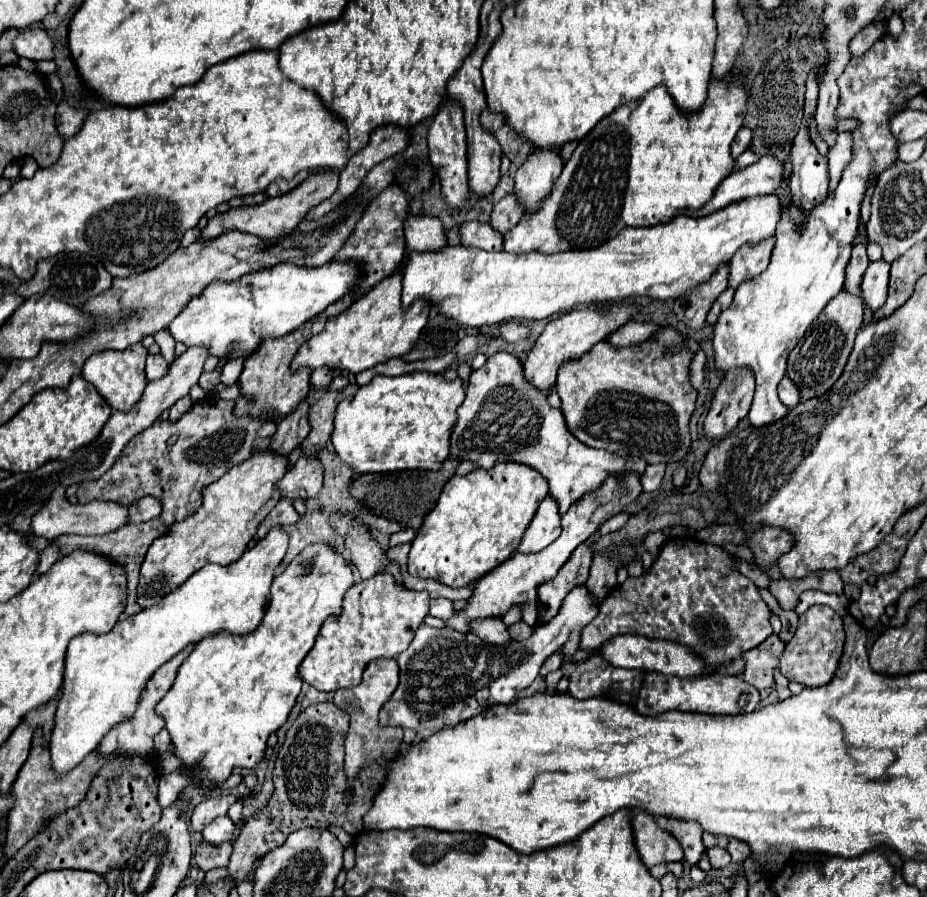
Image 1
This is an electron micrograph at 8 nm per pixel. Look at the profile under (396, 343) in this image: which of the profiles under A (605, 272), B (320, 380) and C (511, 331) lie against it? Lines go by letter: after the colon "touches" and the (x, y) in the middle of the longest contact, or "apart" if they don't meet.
A: touches (412, 302)
B: touches (322, 368)
C: apart

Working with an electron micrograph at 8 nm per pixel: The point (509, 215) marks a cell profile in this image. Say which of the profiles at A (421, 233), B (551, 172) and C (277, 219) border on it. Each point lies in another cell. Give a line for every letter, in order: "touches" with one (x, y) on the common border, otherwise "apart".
A: apart
B: touches (518, 204)
C: apart

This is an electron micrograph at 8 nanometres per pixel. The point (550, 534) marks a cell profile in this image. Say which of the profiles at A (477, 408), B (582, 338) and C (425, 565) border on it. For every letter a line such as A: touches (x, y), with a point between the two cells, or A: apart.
A: touches (556, 503)
B: apart
C: touches (529, 523)

